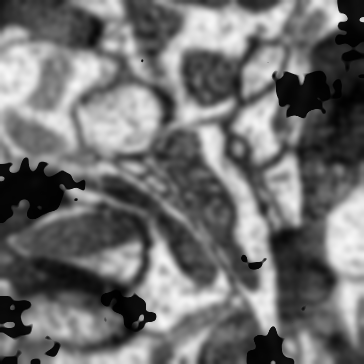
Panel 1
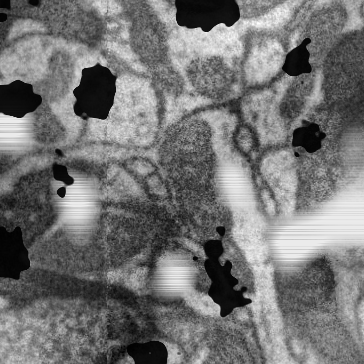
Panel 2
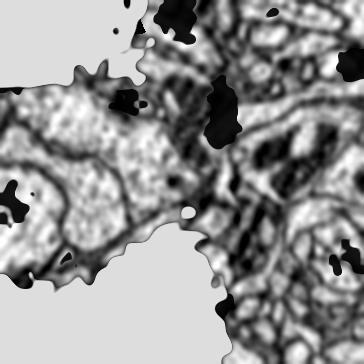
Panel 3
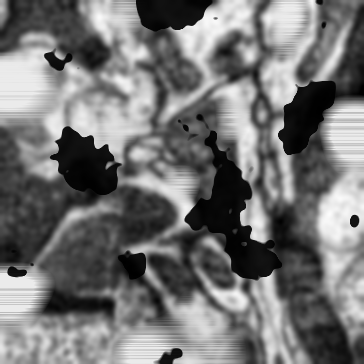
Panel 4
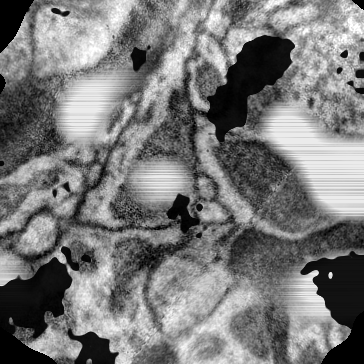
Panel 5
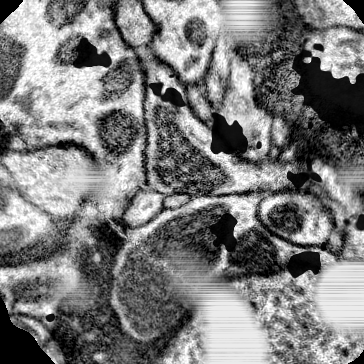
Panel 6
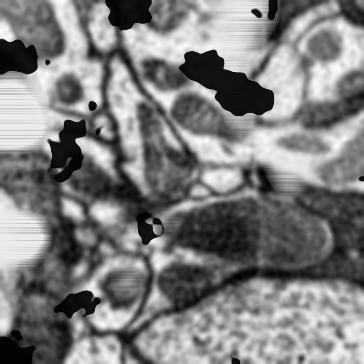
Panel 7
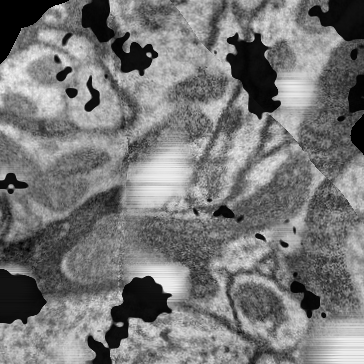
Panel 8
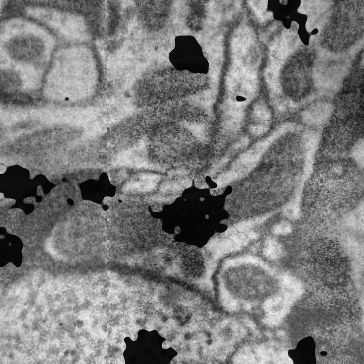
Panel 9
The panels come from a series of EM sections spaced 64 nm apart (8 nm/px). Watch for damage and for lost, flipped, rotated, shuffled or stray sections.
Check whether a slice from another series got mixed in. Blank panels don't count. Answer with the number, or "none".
3

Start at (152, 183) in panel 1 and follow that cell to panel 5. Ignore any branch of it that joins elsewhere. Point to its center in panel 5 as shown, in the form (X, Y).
(206, 187)

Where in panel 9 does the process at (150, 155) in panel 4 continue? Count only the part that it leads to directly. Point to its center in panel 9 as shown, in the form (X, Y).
(142, 183)

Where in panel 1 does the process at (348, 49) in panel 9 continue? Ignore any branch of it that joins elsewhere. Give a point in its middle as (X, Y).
(265, 123)

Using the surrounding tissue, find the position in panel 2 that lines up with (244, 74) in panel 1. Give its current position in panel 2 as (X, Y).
(246, 73)

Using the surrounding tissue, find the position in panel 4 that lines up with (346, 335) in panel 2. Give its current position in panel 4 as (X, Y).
(326, 316)

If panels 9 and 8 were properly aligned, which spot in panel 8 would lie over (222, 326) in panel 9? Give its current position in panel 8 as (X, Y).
(242, 344)

